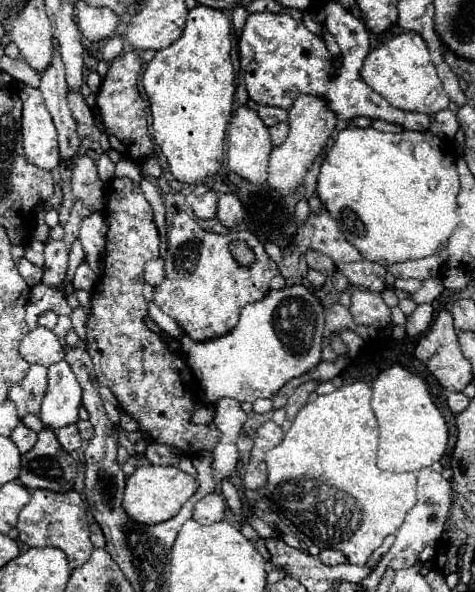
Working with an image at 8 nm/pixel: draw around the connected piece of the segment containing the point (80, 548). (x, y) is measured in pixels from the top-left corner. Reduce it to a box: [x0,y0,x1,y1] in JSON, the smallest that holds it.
[19,488,93,568]

